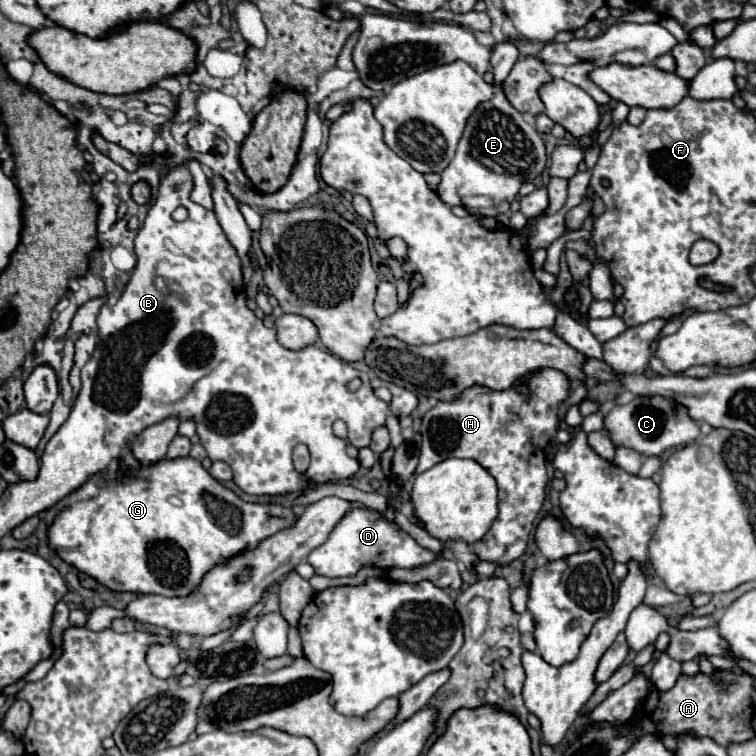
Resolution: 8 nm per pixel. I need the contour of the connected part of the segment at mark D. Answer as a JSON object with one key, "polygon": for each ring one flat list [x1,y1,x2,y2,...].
{"polygon":[[355,507,335,525,327,541,309,553,309,563,313,565,317,575,351,577,361,567,415,569,415,567,425,567,441,557,445,557,443,551,433,553,421,547,407,531,403,531,395,521,385,519,379,511,367,507]]}

